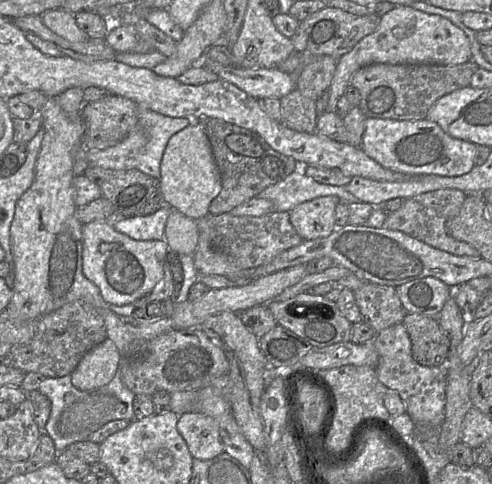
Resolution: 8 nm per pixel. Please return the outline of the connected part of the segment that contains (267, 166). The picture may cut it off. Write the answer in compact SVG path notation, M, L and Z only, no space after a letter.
M201 117L199 120L192 121L197 121L203 126L221 178L221 191L210 202L210 214L218 215L230 212L233 208L257 196L268 186L276 184L300 168L292 157L273 149L258 133L252 130L211 117Z

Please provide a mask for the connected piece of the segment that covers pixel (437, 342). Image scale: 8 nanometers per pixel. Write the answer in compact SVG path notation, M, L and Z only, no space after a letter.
M408 313L402 324L410 337L414 360L422 366L441 366L448 356L449 341L437 319Z

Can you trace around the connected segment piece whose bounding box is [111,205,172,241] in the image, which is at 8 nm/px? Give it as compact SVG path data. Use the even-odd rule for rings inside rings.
M164 205L153 214L118 218L111 221L111 225L116 231L134 240L162 240L164 239L166 221L171 210L171 207Z

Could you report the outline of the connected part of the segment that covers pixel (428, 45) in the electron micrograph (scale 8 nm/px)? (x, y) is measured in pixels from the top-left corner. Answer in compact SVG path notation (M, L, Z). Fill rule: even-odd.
M396 5L380 17L376 30L360 40L354 48L337 59L337 67L328 89L328 111L344 96L353 75L361 68L376 64L458 65L471 61L471 45L467 35L450 20L416 10L410 5Z

